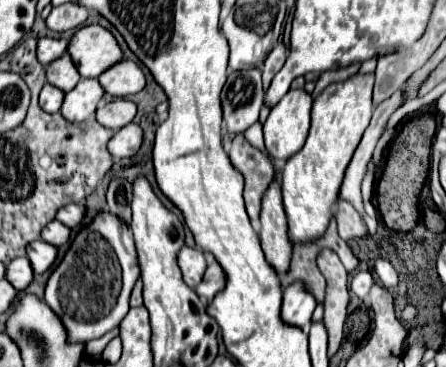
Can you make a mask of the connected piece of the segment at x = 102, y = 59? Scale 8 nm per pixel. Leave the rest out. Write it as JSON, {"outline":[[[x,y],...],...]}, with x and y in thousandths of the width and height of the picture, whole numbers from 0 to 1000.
{"outline":[[[226,68],[182,74],[155,112],[150,144],[182,210],[222,210],[235,188],[276,161],[258,101]]]}

